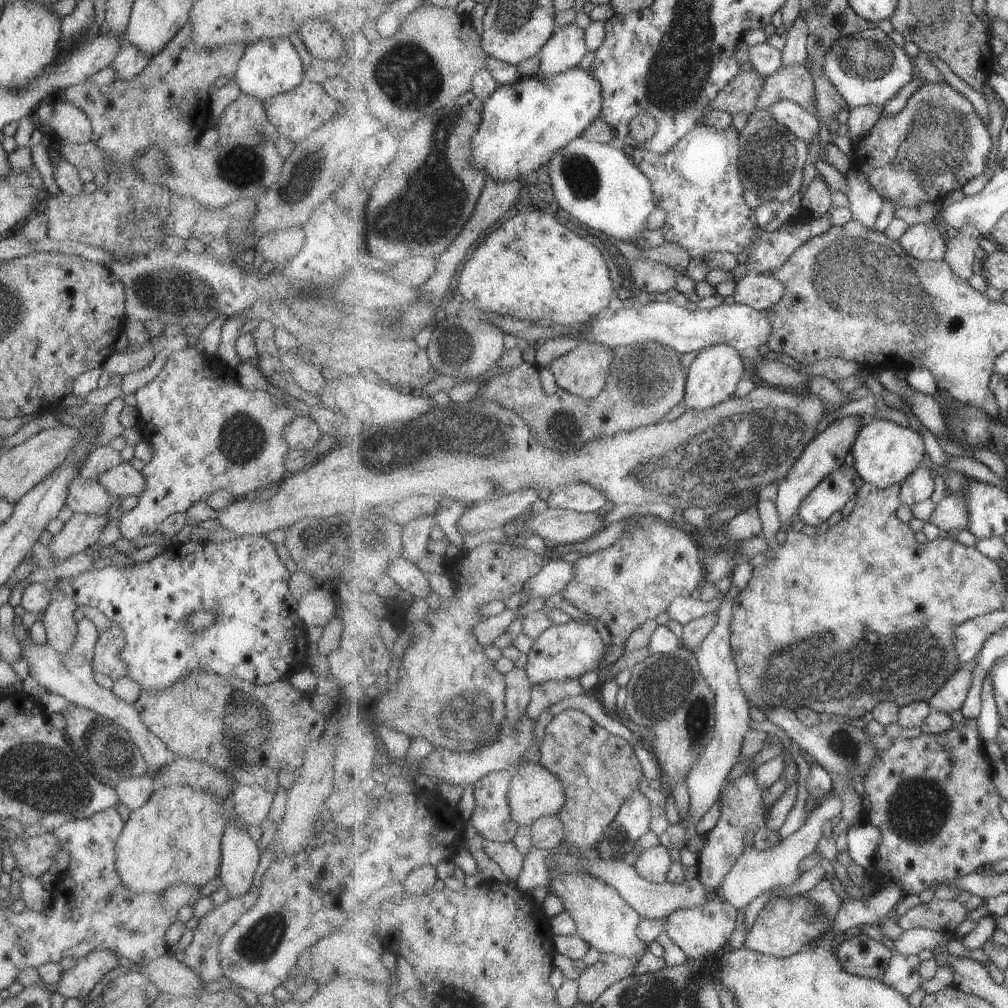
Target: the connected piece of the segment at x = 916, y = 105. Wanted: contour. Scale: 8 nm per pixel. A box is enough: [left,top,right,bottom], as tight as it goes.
[853,81,994,208]

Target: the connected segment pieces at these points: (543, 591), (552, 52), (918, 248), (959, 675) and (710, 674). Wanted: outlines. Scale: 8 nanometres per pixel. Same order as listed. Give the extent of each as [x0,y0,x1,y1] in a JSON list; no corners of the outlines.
[[521,557,576,602],[540,23,586,76],[900,223,949,261],[931,663,974,712],[681,599,752,837]]

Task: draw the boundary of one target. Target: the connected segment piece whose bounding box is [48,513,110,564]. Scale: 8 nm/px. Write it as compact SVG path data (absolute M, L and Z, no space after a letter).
M74 513L64 523L62 530L52 537L52 542L48 546L54 562L61 564L74 554L90 550L109 523L108 513L105 516Z

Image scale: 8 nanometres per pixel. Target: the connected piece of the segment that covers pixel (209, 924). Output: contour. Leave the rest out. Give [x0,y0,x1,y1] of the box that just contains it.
[182,887,261,987]

